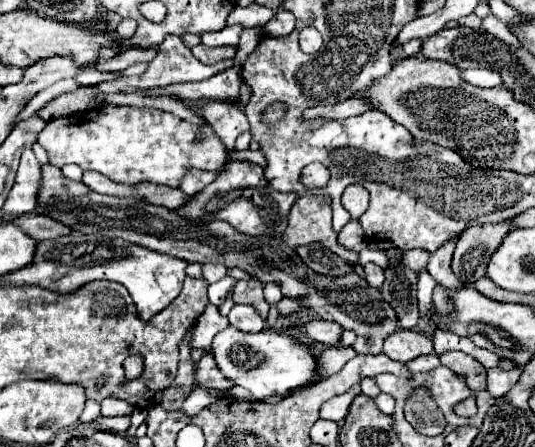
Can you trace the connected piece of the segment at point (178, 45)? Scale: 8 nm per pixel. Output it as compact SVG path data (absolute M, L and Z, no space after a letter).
M168 35L164 43L158 47L158 55L148 63L148 69L142 75L103 82L102 85L98 85L98 89L102 93L117 93L126 85L152 89L186 81L202 81L202 69L216 69L216 65L202 65L184 45L182 37Z

